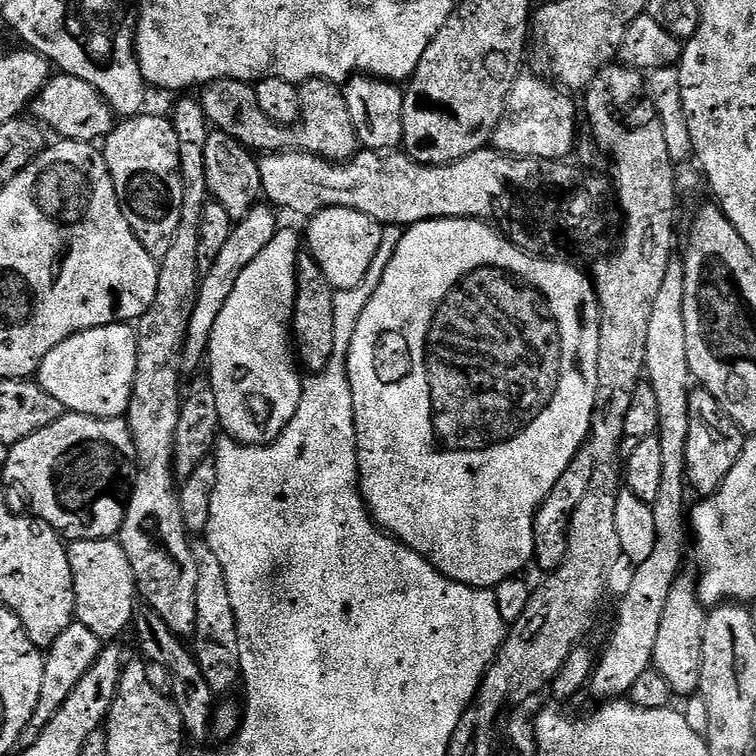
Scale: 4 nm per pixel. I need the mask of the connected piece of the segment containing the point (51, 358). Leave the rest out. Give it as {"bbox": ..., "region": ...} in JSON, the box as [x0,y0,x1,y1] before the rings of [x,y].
{"bbox":[38,322,138,420],"region":[[[117,322],[91,328],[66,338],[40,363],[38,382],[54,394],[68,412],[81,412],[114,420],[123,417],[130,406],[138,370],[137,329],[128,322]]]}

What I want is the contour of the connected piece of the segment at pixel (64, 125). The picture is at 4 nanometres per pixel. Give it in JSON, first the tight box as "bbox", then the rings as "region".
{"bbox":[30,74,118,144],"region":[[[54,74],[49,78],[43,90],[32,100],[30,112],[45,129],[56,131],[57,137],[87,144],[103,141],[118,123],[118,112],[103,91],[89,80],[67,74]]]}

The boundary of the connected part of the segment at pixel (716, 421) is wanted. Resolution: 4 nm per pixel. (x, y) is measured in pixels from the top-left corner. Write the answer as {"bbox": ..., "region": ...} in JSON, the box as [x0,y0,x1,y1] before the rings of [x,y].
{"bbox":[686,386,746,498],"region":[[[700,386],[690,398],[690,438],[686,442],[686,462],[688,463],[688,482],[697,497],[707,498],[726,482],[726,474],[734,470],[734,462],[744,449],[746,433],[740,423],[732,417],[731,411],[722,406],[714,394]]]}

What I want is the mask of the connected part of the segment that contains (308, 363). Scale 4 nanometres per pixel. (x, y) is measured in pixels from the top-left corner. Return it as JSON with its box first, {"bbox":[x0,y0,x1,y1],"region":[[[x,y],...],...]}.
{"bbox":[292,254,336,373],"region":[[[312,254],[301,255],[298,261],[298,287],[296,310],[292,313],[292,335],[294,351],[299,363],[309,373],[323,372],[336,353],[336,331],[334,330],[334,298],[336,292],[320,263]]]}

